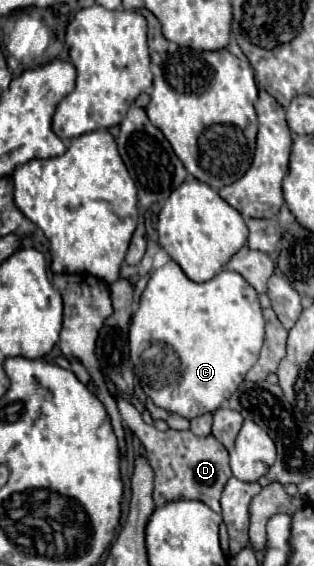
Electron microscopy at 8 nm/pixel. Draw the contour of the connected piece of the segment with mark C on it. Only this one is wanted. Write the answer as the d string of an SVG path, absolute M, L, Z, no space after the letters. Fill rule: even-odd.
M175 261L165 263L163 267L151 273L129 329L131 361L135 363L135 375L139 377L141 389L153 399L157 407L163 407L169 413L177 413L185 419L193 419L203 413L213 413L239 389L247 371L259 359L259 351L265 337L263 325L265 321L261 315L257 291L239 273L219 271L213 279L205 283L195 283L183 273L183 269ZM175 355L179 355L181 373L177 373Z

